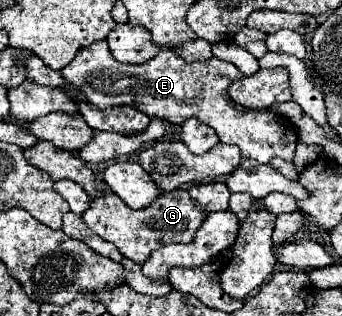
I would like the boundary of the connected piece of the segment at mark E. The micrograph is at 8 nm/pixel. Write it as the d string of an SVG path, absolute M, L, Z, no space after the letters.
M99 40L83 50L61 70L67 86L63 86L63 92L75 100L75 94L83 94L85 102L95 108L111 108L111 106L135 106L141 112L149 114L151 118L165 118L173 124L183 124L187 118L197 118L211 126L219 140L223 144L237 144L241 148L241 168L243 170L255 170L261 164L269 164L271 158L285 158L287 162L293 162L295 158L295 146L297 146L297 132L287 118L279 118L277 114L267 114L267 110L237 110L237 106L231 102L227 94L227 86L231 82L237 82L243 74L237 66L223 62L219 58L211 58L207 62L185 62L181 56L177 56L171 48L163 46L161 52L151 58L145 64L119 64L107 46L105 40Z

